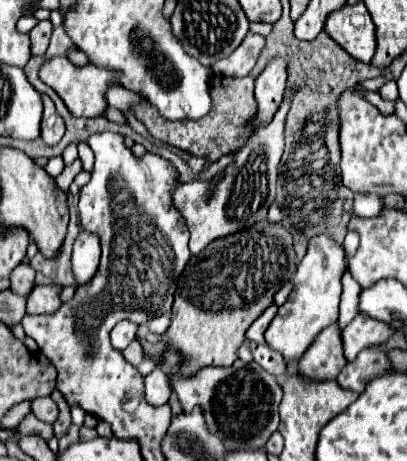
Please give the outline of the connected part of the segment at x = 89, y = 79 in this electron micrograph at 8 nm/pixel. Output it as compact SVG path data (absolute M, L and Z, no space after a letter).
M52 57L52 59L44 61L44 65L38 71L40 81L44 81L48 87L52 87L60 95L60 99L64 101L64 105L68 107L68 111L74 117L98 117L104 113L104 109L106 109L104 91L108 87L112 87L112 85L108 85L108 77L112 77L112 75L114 73L108 73L108 69L96 67L96 65L76 67L66 57Z

